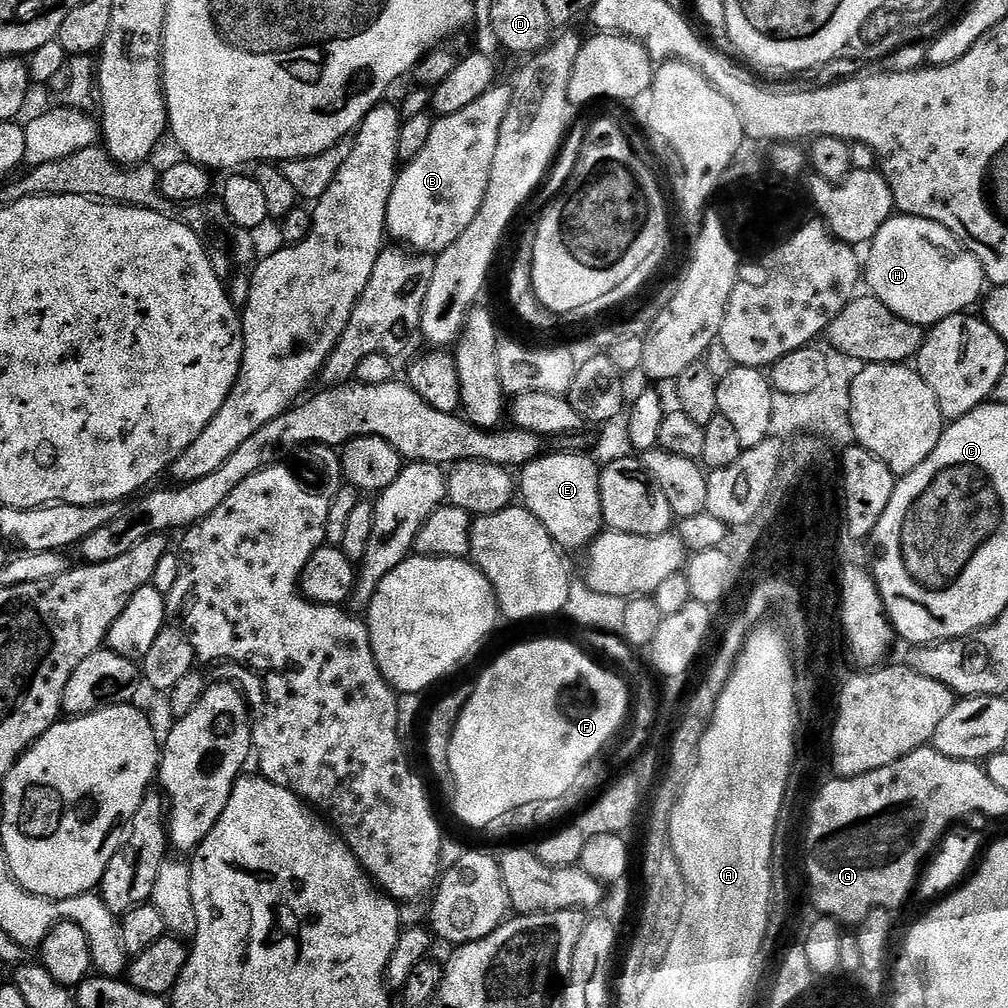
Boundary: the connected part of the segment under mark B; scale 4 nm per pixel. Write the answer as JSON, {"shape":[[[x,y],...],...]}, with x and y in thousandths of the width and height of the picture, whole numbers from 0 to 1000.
{"shape":[[[499,81],[493,82],[474,101],[466,101],[462,109],[454,109],[454,113],[436,116],[427,129],[427,137],[423,137],[423,145],[410,159],[404,160],[396,168],[391,188],[385,201],[384,233],[390,239],[404,244],[414,252],[436,252],[442,248],[448,240],[470,218],[482,196],[483,183],[486,181],[487,163],[490,161],[491,149],[494,147],[495,127],[503,115],[507,104],[509,88]]]}

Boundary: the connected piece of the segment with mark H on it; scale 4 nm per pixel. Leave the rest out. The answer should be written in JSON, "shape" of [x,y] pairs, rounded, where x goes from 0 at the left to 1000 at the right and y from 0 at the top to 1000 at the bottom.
{"shape":[[[887,212],[878,220],[875,228],[871,228],[861,248],[859,282],[865,285],[862,286],[864,293],[870,294],[876,302],[883,304],[883,308],[887,308],[891,315],[899,315],[899,319],[914,323],[930,321],[943,313],[959,311],[963,307],[960,305],[977,293],[978,275],[974,260],[970,260],[970,256],[966,256],[966,252],[956,246],[954,239],[931,220],[923,220],[910,214]]]}

